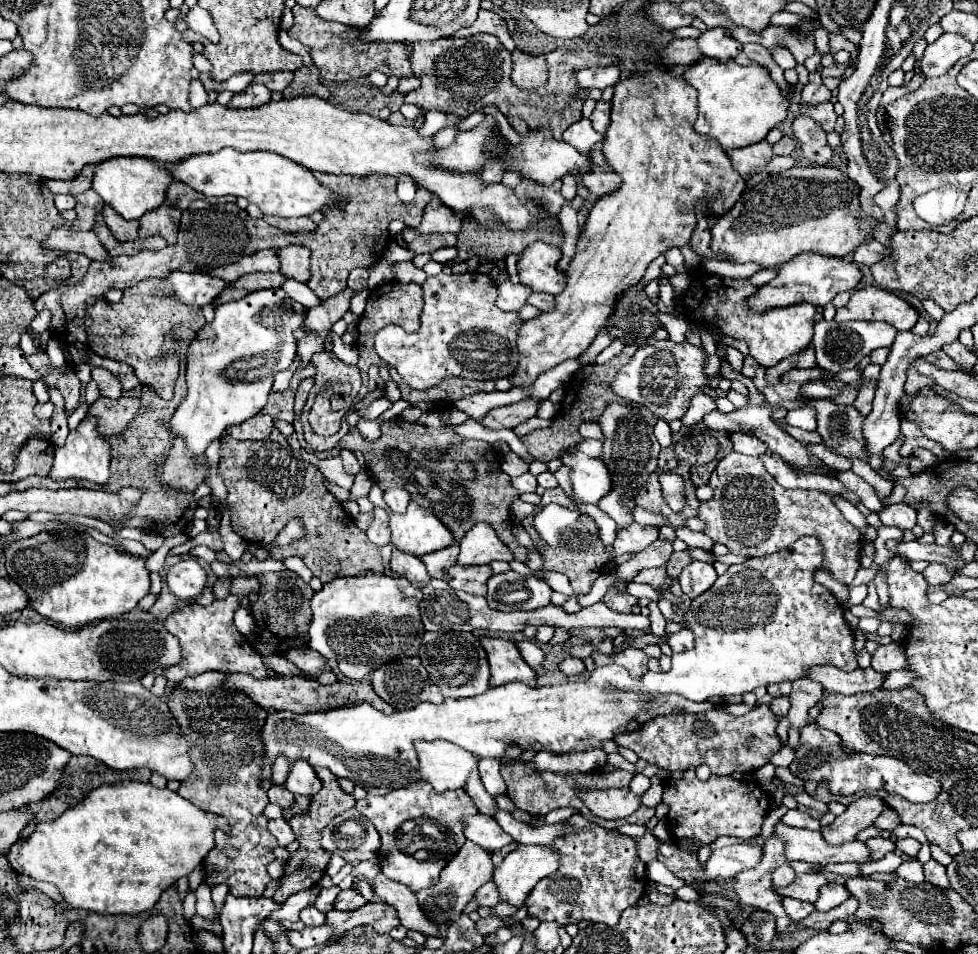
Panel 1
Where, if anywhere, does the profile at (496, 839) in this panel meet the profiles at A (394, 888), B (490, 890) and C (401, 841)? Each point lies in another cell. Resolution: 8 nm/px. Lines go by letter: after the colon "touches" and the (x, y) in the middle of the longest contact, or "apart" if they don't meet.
A: apart
B: apart
C: touches (465, 824)

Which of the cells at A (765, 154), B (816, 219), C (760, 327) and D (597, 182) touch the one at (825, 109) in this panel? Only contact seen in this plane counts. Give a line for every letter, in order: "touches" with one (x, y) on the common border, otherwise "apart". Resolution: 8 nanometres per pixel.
A: apart
B: apart
C: apart
D: apart

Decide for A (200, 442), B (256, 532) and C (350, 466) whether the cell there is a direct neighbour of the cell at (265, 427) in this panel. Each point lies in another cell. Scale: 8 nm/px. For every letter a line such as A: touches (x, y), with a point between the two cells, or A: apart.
A: touches (242, 422)
B: touches (250, 439)
C: apart

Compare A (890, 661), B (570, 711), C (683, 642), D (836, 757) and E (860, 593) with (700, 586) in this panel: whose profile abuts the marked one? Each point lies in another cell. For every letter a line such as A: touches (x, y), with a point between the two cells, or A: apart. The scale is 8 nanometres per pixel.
A: apart
B: touches (706, 590)
C: apart
D: apart
E: apart

